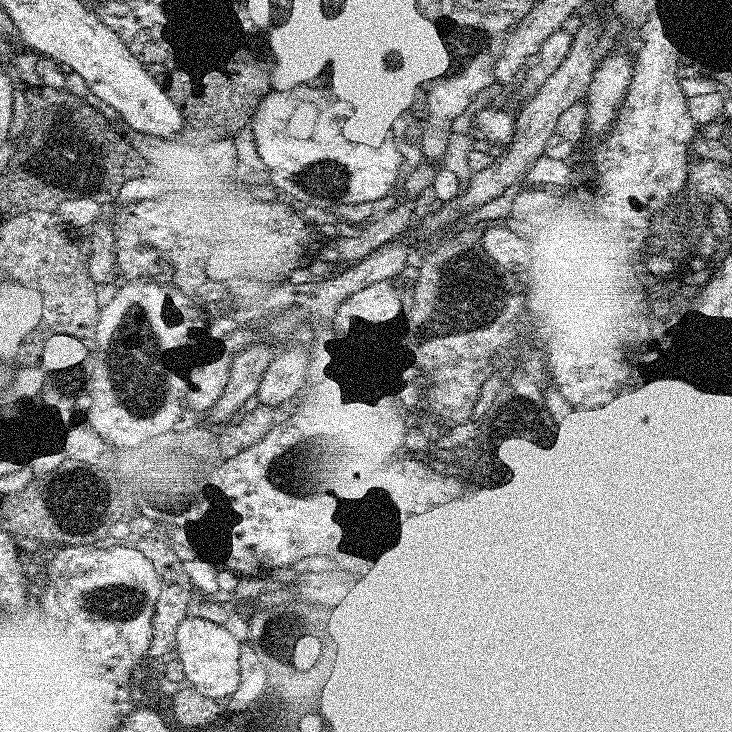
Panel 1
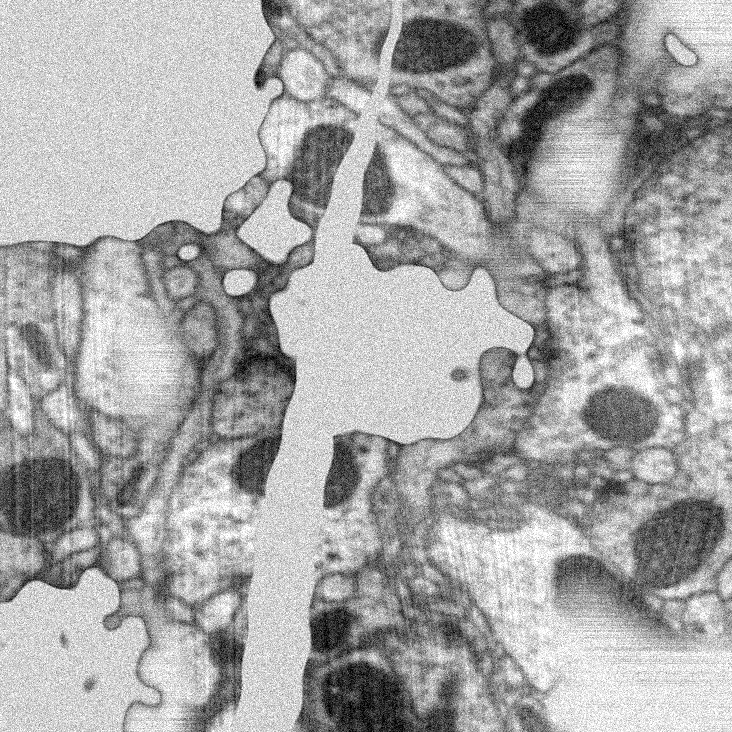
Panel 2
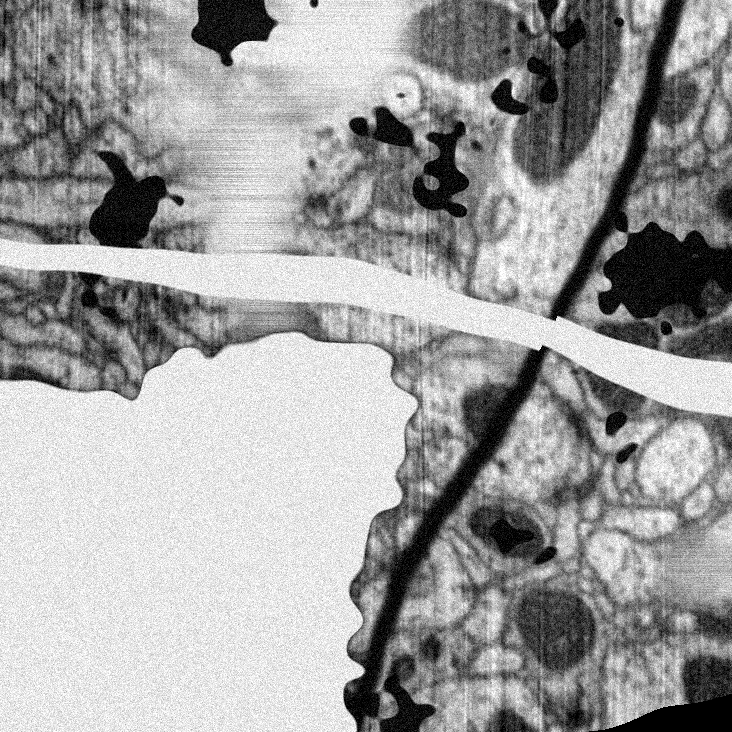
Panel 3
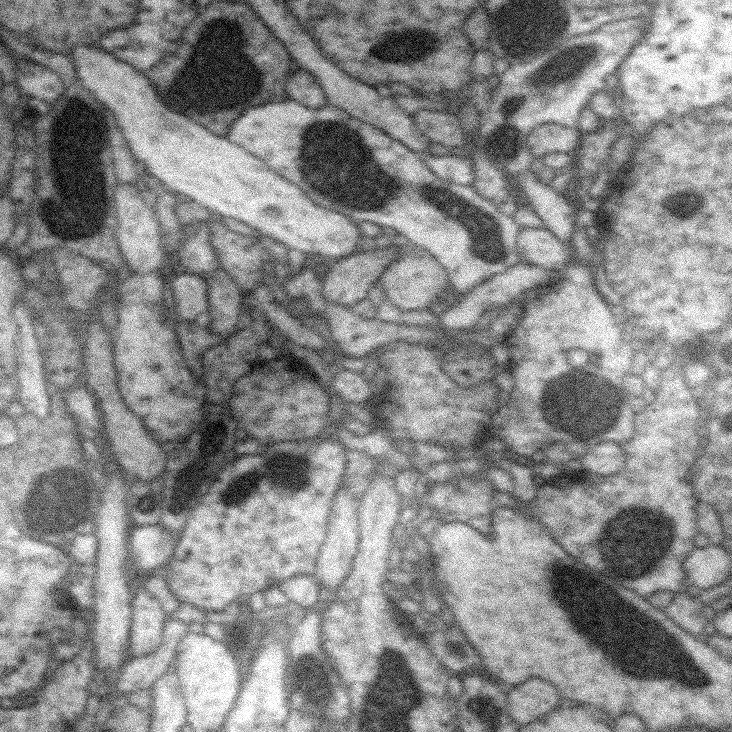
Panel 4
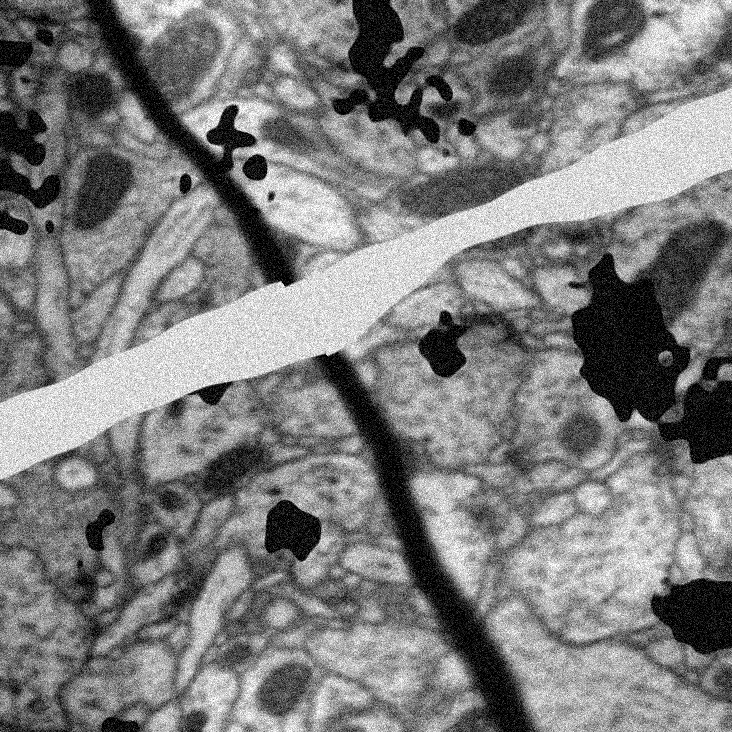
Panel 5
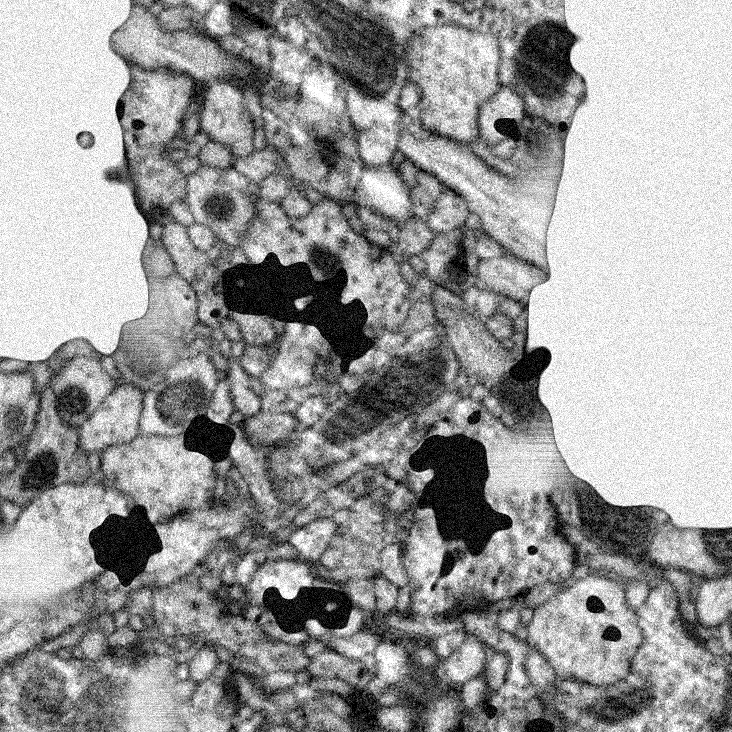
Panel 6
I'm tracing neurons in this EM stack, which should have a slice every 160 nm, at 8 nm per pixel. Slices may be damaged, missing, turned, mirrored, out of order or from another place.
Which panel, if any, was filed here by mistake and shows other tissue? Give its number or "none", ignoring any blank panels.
6

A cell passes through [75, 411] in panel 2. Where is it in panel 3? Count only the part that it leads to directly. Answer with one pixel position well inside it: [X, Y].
[485, 624]

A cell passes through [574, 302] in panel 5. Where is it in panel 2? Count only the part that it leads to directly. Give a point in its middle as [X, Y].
[555, 255]

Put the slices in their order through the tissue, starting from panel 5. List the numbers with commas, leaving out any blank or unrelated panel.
5, 4, 2, 3, 1

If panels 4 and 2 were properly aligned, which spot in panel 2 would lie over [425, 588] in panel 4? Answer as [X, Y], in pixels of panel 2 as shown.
[473, 597]

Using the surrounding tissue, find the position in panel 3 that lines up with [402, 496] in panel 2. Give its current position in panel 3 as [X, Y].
[500, 349]

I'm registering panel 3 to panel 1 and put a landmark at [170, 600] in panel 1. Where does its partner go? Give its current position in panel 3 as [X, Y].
[623, 513]

